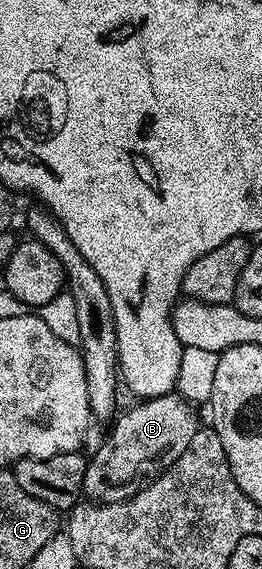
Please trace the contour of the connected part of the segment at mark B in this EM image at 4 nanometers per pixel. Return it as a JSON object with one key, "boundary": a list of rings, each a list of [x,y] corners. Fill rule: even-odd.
{"boundary":[[[179,393],[160,395],[134,402],[130,411],[122,410],[112,420],[113,428],[101,448],[87,459],[84,494],[98,503],[122,503],[150,482],[152,473],[165,470],[166,461],[181,455],[199,429],[198,408]]]}

